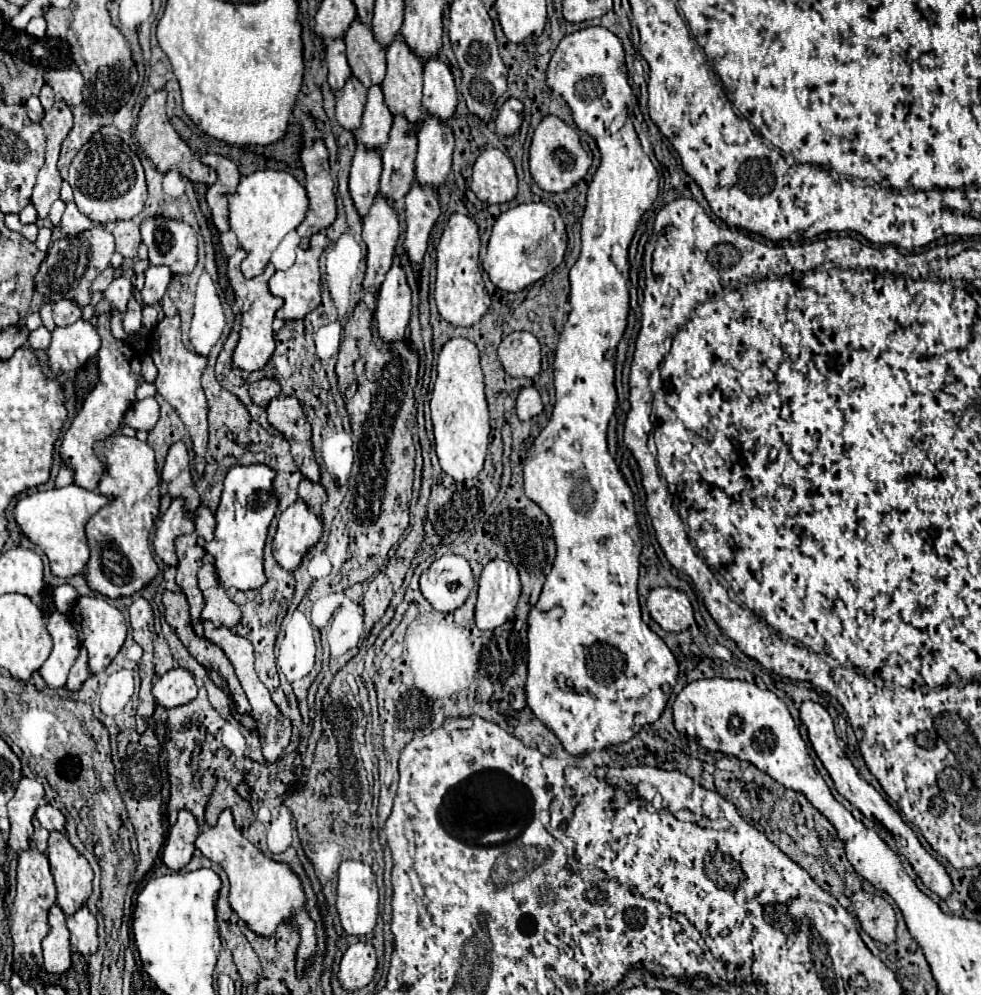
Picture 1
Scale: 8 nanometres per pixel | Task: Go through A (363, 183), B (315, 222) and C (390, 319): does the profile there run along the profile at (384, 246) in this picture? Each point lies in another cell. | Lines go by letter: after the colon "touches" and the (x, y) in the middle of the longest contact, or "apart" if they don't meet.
A: touches (370, 207)
B: apart
C: touches (384, 278)

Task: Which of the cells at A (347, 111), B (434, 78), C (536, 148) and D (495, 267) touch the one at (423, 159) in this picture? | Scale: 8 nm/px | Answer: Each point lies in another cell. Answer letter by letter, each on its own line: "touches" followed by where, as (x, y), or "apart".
A: apart
B: touches (437, 119)
C: apart
D: apart

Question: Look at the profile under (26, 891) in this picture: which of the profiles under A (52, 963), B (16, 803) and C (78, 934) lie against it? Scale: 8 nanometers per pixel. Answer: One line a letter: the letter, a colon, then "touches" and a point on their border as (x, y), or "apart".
A: touches (46, 935)
B: touches (26, 849)
C: apart

